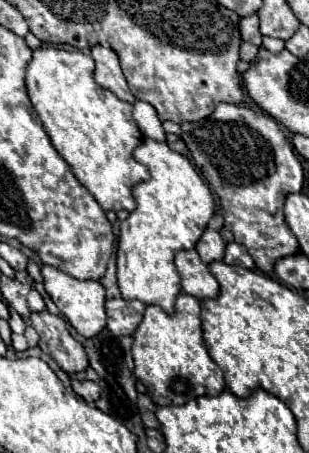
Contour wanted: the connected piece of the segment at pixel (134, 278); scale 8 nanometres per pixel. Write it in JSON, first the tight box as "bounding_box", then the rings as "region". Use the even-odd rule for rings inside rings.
{"bounding_box":[116,139,214,313],"region":[[[142,139],[132,155],[138,163],[148,167],[150,179],[132,187],[132,195],[138,205],[128,219],[120,223],[116,259],[118,287],[124,299],[160,305],[166,313],[174,313],[174,301],[182,287],[172,255],[196,245],[214,215],[214,197],[196,167],[184,155],[172,151],[168,143]]]}

